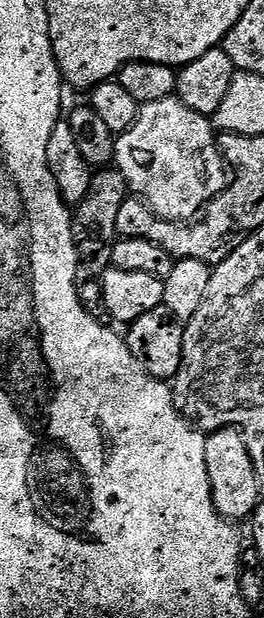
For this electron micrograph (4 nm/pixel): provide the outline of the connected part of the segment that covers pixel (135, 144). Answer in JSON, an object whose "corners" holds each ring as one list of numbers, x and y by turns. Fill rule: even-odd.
{"corners":[[178,96,161,99,161,103,149,103,140,108,133,127,118,134,113,165,125,175,128,190,134,196,143,200,161,219,180,223,194,222,217,195,224,193,232,179,219,147,219,137,212,118,202,117,197,111,189,111,189,107,180,103]]}

